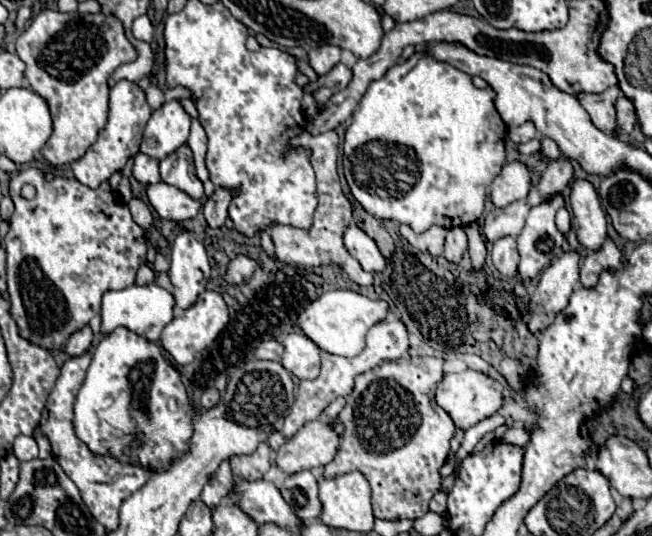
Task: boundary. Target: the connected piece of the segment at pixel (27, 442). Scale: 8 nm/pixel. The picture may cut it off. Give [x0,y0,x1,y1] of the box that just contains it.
[14,435,38,461]

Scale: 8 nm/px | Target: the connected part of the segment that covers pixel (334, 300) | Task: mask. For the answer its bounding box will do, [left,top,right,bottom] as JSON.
[300,291,388,357]

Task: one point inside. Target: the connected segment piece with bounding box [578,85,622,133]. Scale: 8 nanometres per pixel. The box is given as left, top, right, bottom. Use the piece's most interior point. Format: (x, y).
(600, 107)

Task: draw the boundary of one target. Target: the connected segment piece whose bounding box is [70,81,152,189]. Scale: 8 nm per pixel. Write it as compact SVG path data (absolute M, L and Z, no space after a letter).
M118 81L112 89L110 89L110 117L106 127L100 131L98 141L88 149L88 153L84 153L84 157L80 157L80 161L72 161L72 173L74 177L88 187L98 187L102 181L110 179L110 175L114 171L120 171L128 157L138 153L140 141L142 141L142 131L150 119L152 109L146 103L146 93L130 81Z

